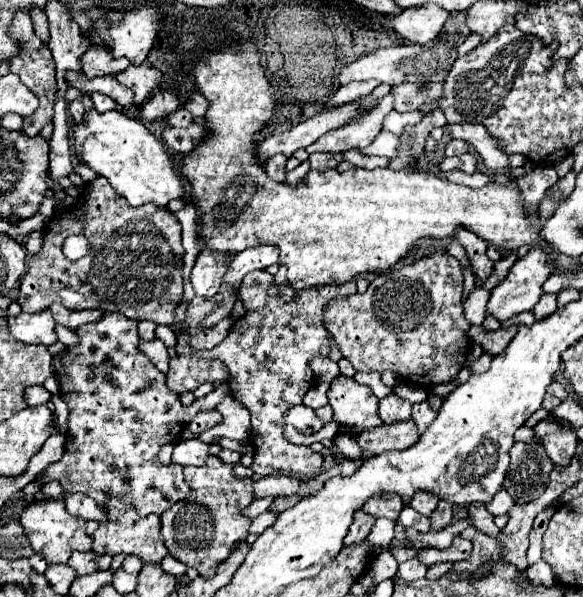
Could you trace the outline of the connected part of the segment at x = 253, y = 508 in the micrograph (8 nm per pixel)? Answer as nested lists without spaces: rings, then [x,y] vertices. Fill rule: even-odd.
[[[273,497],[273,499],[255,499],[255,501],[247,507],[249,517],[251,517],[251,519],[255,519],[259,513],[267,511],[267,509],[271,507],[271,503],[273,503],[273,501],[277,501],[277,497]]]

